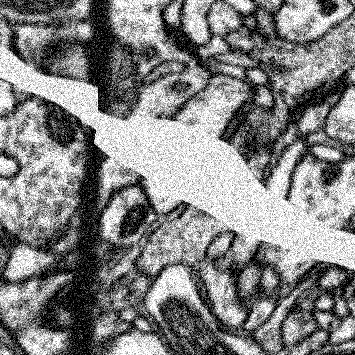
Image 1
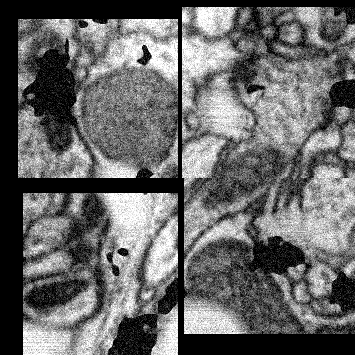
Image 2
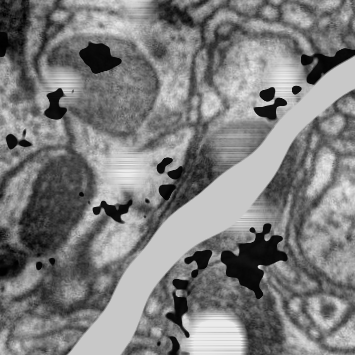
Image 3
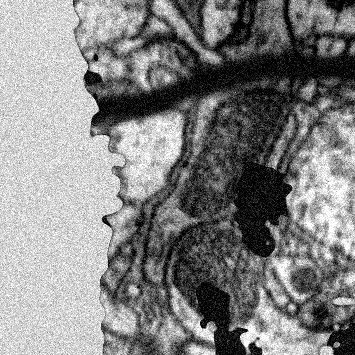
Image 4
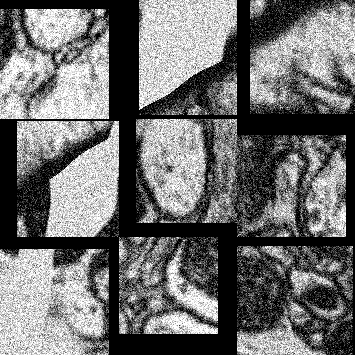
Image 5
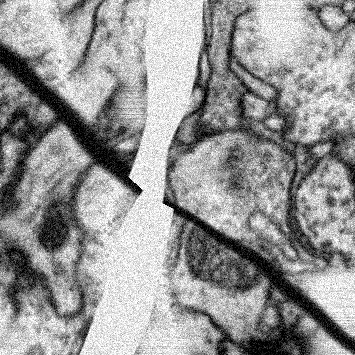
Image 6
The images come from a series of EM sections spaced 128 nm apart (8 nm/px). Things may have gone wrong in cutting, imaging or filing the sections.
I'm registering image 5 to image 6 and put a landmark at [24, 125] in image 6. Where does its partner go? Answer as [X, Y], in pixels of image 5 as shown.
[47, 149]

